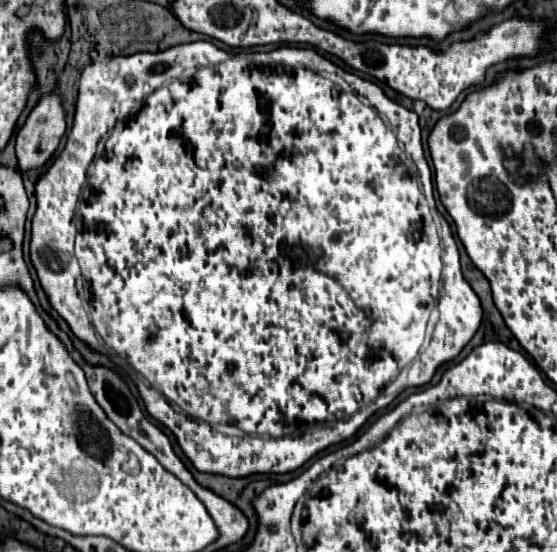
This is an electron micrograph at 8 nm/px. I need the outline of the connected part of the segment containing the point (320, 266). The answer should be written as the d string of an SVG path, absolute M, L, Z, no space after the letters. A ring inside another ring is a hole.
M192 42L192 44L172 46L171 48L168 48L168 50L162 50L162 52L156 52L156 54L132 54L132 56L112 56L112 58L104 58L104 60L98 60L98 62L92 62L90 66L86 66L86 68L82 70L82 74L80 74L78 100L76 100L76 112L74 112L74 122L72 122L72 124L74 124L74 126L72 126L72 130L68 132L68 138L66 138L66 146L64 146L64 150L56 156L56 160L52 162L52 166L50 166L44 174L40 174L40 176L38 176L38 180L36 180L36 184L34 184L34 194L36 194L36 212L34 212L34 216L32 216L30 262L32 262L32 266L36 268L38 280L40 280L42 288L44 288L44 292L46 292L46 298L48 298L50 306L58 312L58 316L60 316L60 318L64 318L64 320L66 320L66 324L70 326L72 334L74 334L78 340L86 342L86 344L88 344L94 352L102 352L102 348L106 348L106 346L108 346L108 348L110 348L110 350L114 350L118 356L126 358L126 360L132 364L132 368L134 368L138 374L142 374L142 376L150 382L150 386L152 386L152 388L138 388L138 390L142 392L142 400L144 400L144 404L146 404L148 414L150 414L154 420L162 422L166 428L170 428L170 430L172 430L172 434L176 436L176 442L178 442L180 450L184 452L184 456L192 462L192 466L194 466L198 472L206 472L206 474L222 474L222 476L230 476L230 478L244 478L244 476L252 476L252 474L268 474L268 472L274 472L274 474L286 474L286 472L294 472L294 470L298 470L298 468L300 468L304 462L308 462L308 460L310 460L316 452L320 452L320 450L324 450L324 448L328 448L328 446L332 446L332 444L344 442L344 440L348 440L350 436L354 436L354 434L358 432L358 428L360 428L360 426L362 426L362 424L364 424L370 416L389 406L390 384L398 378L400 370L402 370L404 366L408 366L408 364L410 364L410 362L418 356L420 346L422 346L422 342L424 342L424 332L426 332L426 322L428 322L430 310L434 308L434 304L436 304L436 300L438 300L438 292L440 292L440 274L442 274L442 287L438 301L440 317L438 324L436 324L436 328L434 328L434 334L432 334L432 342L430 342L430 344L428 344L428 348L422 352L422 356L418 356L418 360L414 360L414 364L410 366L410 372L408 372L408 386L412 386L412 388L414 388L414 386L424 386L424 384L428 384L428 382L432 380L434 372L436 372L442 364L446 364L446 362L454 360L454 358L462 352L462 348L470 342L470 338L476 334L476 330L478 330L478 326L480 326L480 320L482 320L482 306L480 306L480 300L478 300L476 292L470 288L470 284L468 284L468 282L464 280L464 276L462 276L462 270L460 270L460 258L458 258L458 248L456 248L456 242L454 242L454 238L452 238L450 226L446 224L446 220L442 220L442 222L440 222L440 224L442 224L442 228L440 228L442 248L440 248L440 238L438 238L438 232L436 232L436 224L434 224L434 218L432 218L432 214L430 214L431 208L433 216L442 216L436 209L436 203L433 195L434 189L432 185L432 172L430 172L428 162L426 162L426 158L424 158L424 150L422 150L422 142L420 142L418 116L416 116L414 112L406 110L404 106L400 106L400 104L392 102L392 100L390 100L390 98L382 92L382 88L378 88L376 84L372 84L372 82L368 82L368 80L362 80L361 77L350 72L346 72L342 70L342 68L338 68L338 66L334 66L330 60L326 60L326 57L319 54L315 49L311 47L302 48L296 46L283 46L270 52L233 54L220 48L216 48L216 46L214 46L214 44L210 44L210 42ZM320 72L328 72L328 74L338 74L338 76L342 76L345 80L343 82L343 86L338 86L338 84L336 84L336 82L332 82L330 78L320 76ZM362 96L368 100L368 104L362 104ZM374 108L376 108L382 116L386 116L386 118L388 118L388 122L392 122L392 130L394 130L394 132L390 132L390 130L386 128L384 120L378 116L378 112L374 112ZM106 134L108 134L108 138L106 138L106 142L104 142L104 154L102 154L102 156L98 156L98 158L94 160L94 156L96 156L96 146L98 146L100 138L102 138L102 136L106 136ZM410 156L412 156L412 160L418 164L418 174L422 176L422 184L425 184L424 192L426 198L422 196L422 192L420 192L420 188L418 188L416 164L410 160ZM90 160L94 160L94 170L92 170L90 174L86 174L86 172L88 172L88 164L90 164ZM78 192L82 192L82 200L78 200L78 212L82 214L82 224L80 224L80 228L78 228L78 236L76 236L76 240L72 240L72 236L70 236L70 224L72 224L72 218L74 218L74 210L76 210L76 194L78 194ZM78 264L80 264L80 268L82 268L82 278L88 282L88 288L90 288L90 294L92 294L92 312L90 312L90 318L88 318L86 310L82 308L82 300L80 300L78 290L76 290L76 280L78 280L78 276L80 276L80 268L78 268ZM210 424L230 424L230 426L240 428L244 434L254 434L254 436L244 436L244 438L234 436L234 438L232 438L232 436L226 436L226 434L212 432Z

